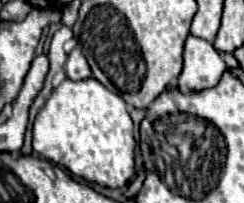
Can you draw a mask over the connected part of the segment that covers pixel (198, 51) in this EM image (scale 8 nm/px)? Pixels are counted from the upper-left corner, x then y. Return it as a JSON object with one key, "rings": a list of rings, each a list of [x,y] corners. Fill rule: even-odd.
{"rings":[[[189,36],[185,42],[183,58],[183,72],[177,80],[177,90],[183,94],[195,94],[213,88],[225,72],[225,62],[221,54],[215,52],[213,44],[209,44],[207,40]]]}

